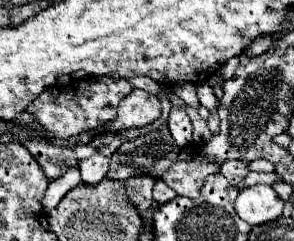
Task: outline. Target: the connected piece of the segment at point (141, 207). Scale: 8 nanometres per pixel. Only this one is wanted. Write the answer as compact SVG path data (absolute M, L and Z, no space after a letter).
M136 176L126 180L126 190L128 190L128 198L132 204L138 206L138 212L144 220L144 212L146 208L152 204L152 186L154 186L154 178L152 176Z

